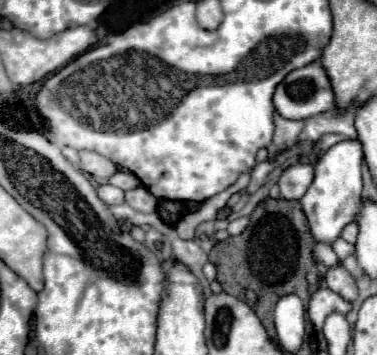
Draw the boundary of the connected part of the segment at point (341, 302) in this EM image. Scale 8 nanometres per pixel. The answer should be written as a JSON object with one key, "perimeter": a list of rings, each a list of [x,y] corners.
{"perimeter":[[[321,288],[311,296],[309,302],[309,318],[315,326],[317,332],[321,332],[323,322],[329,314],[339,312],[339,314],[347,314],[353,308],[353,304],[349,300],[345,300],[343,296],[339,296],[337,292],[329,290],[329,288]]]}

